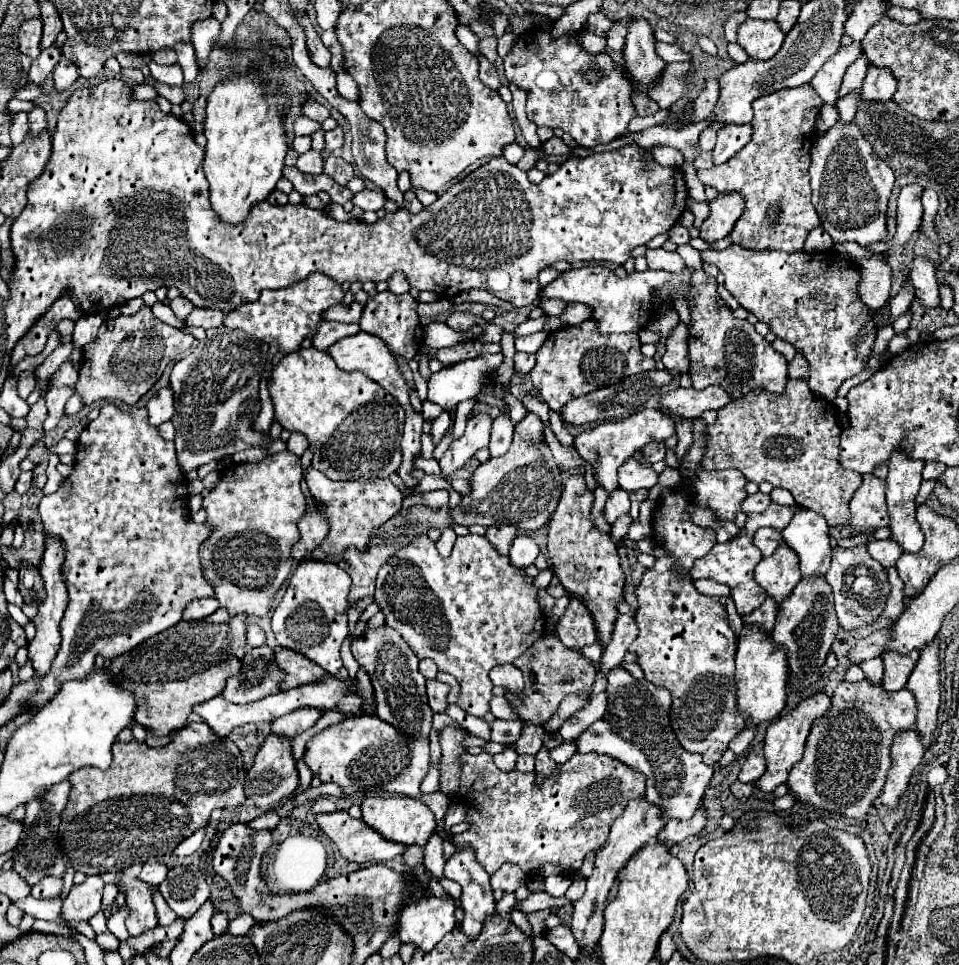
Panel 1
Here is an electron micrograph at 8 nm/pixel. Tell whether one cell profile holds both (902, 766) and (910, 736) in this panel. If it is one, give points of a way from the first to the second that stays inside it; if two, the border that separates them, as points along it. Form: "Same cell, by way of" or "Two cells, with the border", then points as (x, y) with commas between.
Same cell, by way of (902, 751)

